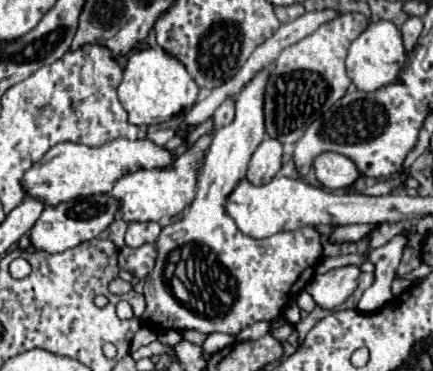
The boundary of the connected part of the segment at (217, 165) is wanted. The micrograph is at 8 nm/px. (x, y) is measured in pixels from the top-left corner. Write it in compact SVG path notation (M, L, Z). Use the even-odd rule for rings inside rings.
M268 68L260 70L240 90L236 96L234 120L214 132L202 174L198 178L198 192L188 208L188 214L162 228L156 240L158 260L144 284L146 312L142 316L142 324L152 324L158 332L170 328L190 328L204 334L240 334L240 330L250 326L252 320L272 320L284 310L282 306L298 298L322 260L322 240L314 226L256 240L244 236L236 228L234 220L224 212L226 196L246 176L246 168L256 146L266 138L264 90L268 84L268 74ZM166 274L176 274L186 286L212 286L212 314L188 308L180 302L174 296L170 282L166 282Z

